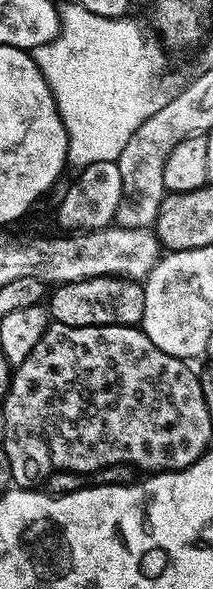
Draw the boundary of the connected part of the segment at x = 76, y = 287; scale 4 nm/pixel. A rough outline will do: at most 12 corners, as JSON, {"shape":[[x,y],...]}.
{"shape":[[100,276],[59,284],[58,324],[140,325],[144,287]]}

